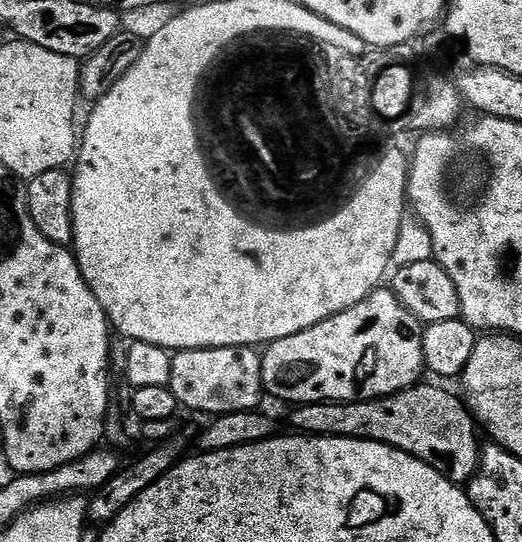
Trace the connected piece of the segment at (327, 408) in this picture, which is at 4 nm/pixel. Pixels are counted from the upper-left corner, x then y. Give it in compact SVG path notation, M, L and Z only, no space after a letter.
M419 383L413 389L393 393L390 397L379 397L377 401L319 401L312 405L299 405L293 410L295 413L290 421L302 435L358 437L361 441L391 445L428 463L455 485L465 486L478 472L480 440L476 422L457 392L449 393L446 389L426 384Z

